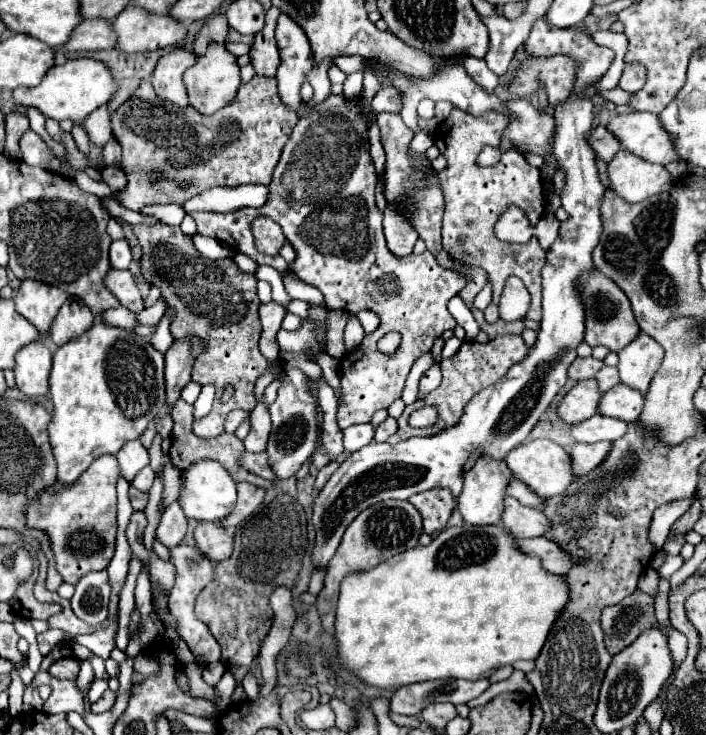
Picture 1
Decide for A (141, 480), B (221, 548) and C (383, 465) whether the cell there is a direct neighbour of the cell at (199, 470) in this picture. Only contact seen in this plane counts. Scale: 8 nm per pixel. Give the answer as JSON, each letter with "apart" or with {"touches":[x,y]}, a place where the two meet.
{"A":"apart","B":{"touches":[209,520]},"C":"apart"}

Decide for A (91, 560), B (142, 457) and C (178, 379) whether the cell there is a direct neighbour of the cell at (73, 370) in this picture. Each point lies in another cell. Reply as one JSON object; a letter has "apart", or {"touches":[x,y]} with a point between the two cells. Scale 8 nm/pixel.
{"A":{"touches":[88,467]},"B":{"touches":[125,444]},"C":{"touches":[163,382]}}

